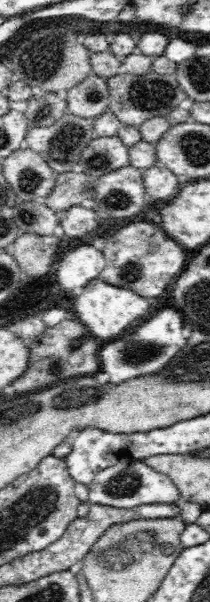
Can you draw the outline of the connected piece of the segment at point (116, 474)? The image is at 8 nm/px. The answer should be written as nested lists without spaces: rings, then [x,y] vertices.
[[[141,460],[121,461],[101,470],[88,485],[89,503],[127,508],[145,504],[181,502],[180,491],[173,480],[164,473],[155,471]]]

